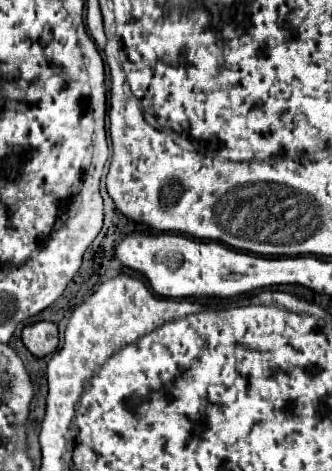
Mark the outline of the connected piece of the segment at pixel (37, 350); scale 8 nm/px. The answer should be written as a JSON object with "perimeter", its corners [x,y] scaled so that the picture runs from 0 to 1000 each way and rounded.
{"perimeter":[[[105,684],[69,696],[63,722],[75,730],[75,739],[105,756],[105,760],[130,760],[154,747],[172,743],[172,692],[160,684]]]}

